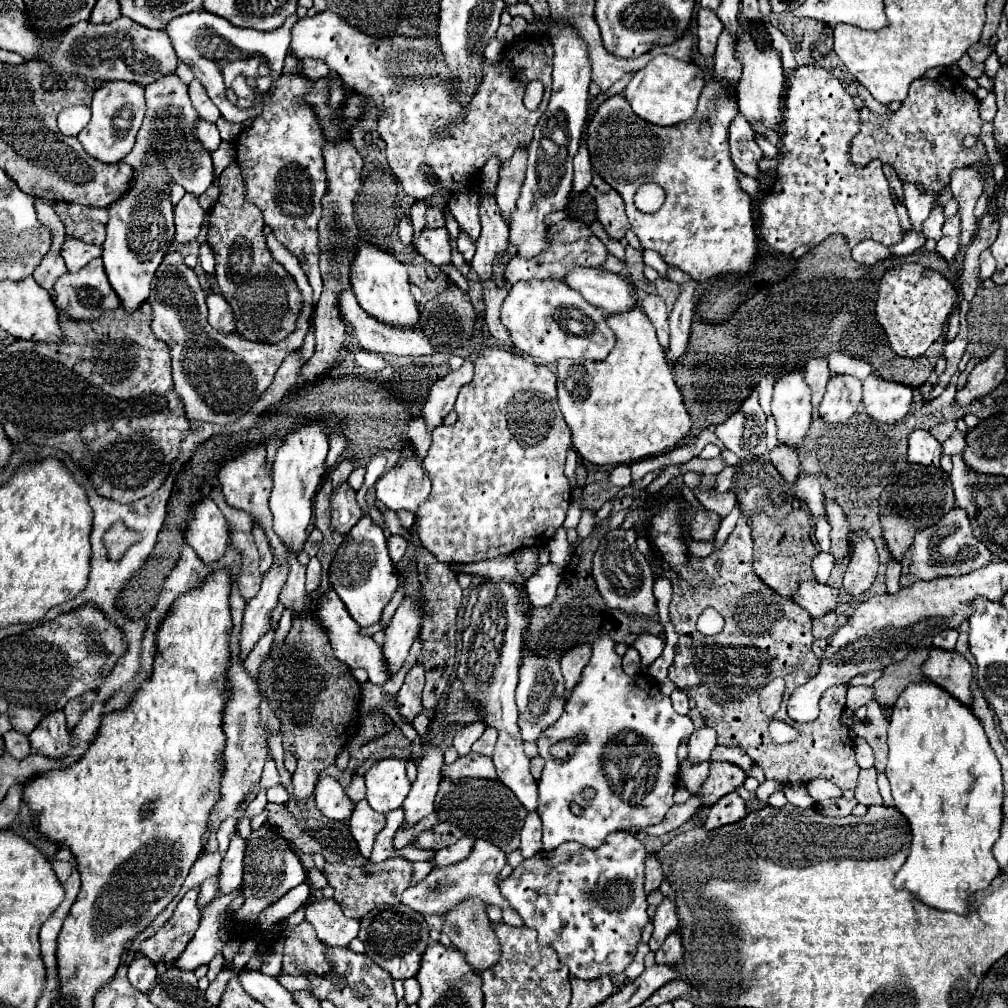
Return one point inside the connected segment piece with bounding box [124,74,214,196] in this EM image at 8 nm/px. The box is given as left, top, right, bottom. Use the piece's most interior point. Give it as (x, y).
(167, 134)

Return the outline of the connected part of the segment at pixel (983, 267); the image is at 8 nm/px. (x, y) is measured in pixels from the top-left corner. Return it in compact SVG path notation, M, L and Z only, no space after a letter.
M984 250L980 254L980 276L982 278L990 278L996 270L996 262L994 262L994 256L990 254L990 250Z

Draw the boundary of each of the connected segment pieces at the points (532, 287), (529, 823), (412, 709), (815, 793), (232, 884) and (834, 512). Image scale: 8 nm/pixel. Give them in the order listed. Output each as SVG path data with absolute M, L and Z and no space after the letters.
M564 280L516 282L502 306L502 322L522 354L554 364L560 358L604 360L614 346L614 332L606 324L606 312L588 304L580 292Z
M536 812L528 814L520 840L522 840L520 850L522 850L524 858L532 858L534 854L538 854L542 850L542 822Z
M416 664L408 674L406 680L396 696L398 702L398 712L402 716L404 722L412 722L412 718L416 718L422 712L422 688L424 688L424 668L420 668L420 664Z
M822 778L808 782L808 792L810 792L810 796L812 796L818 804L824 802L824 800L840 798L840 796L842 796L842 790L840 790L840 788L836 788L832 782L822 780Z
M232 834L230 848L222 860L222 872L220 872L220 890L222 892L234 892L242 884L244 850L246 850L246 842L238 834Z
M826 500L826 510L830 514L828 520L832 526L832 548L830 548L830 552L836 556L836 560L840 560L848 552L848 522L842 514L842 508L836 502Z

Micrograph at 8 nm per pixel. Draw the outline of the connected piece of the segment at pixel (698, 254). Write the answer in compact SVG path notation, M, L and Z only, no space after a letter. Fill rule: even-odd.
M710 78L700 94L696 114L688 122L666 128L648 124L632 112L622 94L616 94L596 108L586 130L586 146L592 160L592 170L624 198L626 214L630 218L632 230L642 242L642 248L656 250L668 266L682 268L682 272L688 272L688 276L698 282L706 282L718 274L748 272L756 260L756 226L752 218L752 200L746 192L742 192L738 184L736 168L728 148L728 126L736 112L738 104L734 100L734 94L728 92L724 84ZM644 182L658 182L666 190L666 200L654 214L642 214L632 200Z

